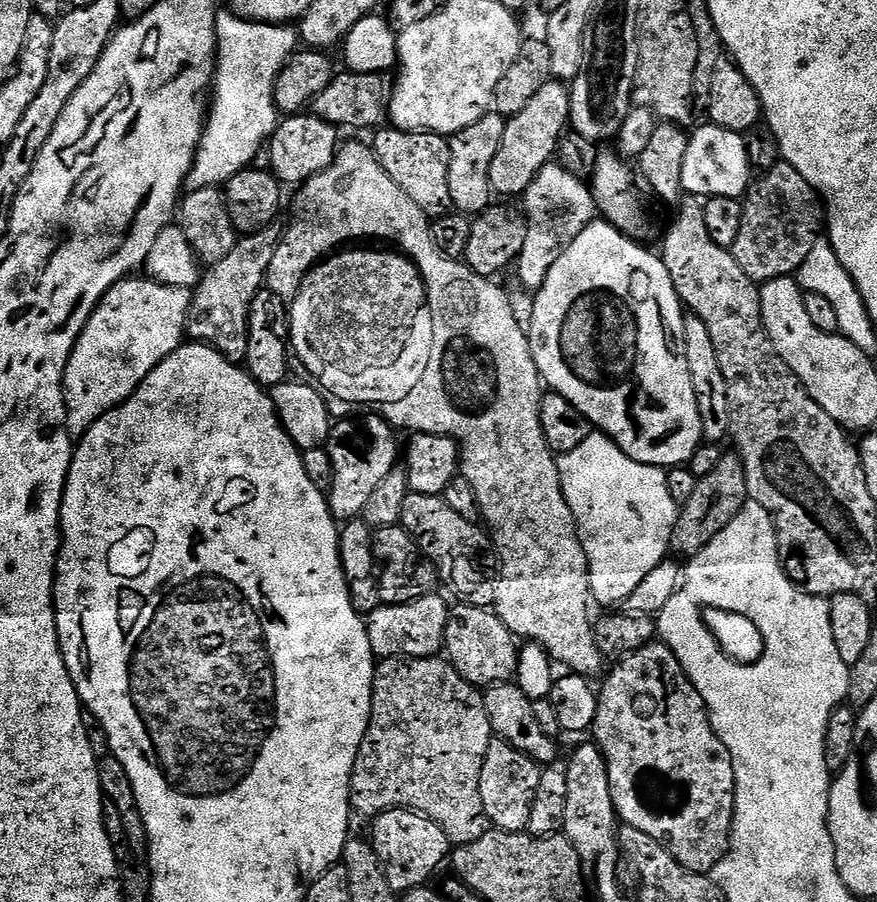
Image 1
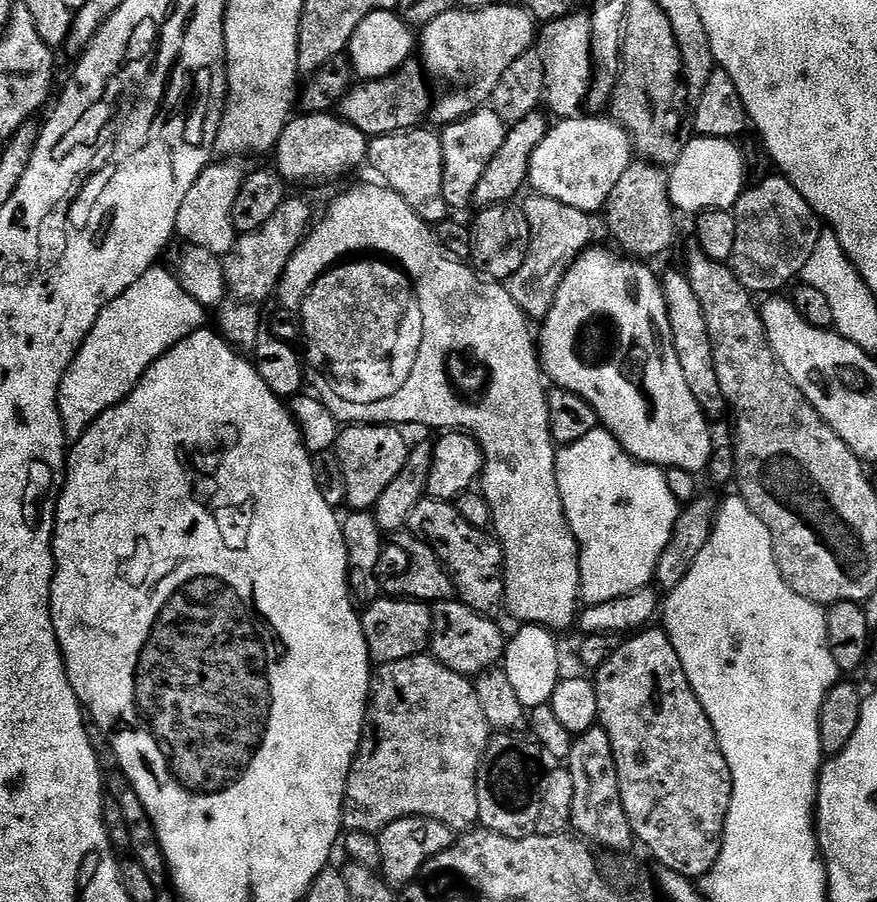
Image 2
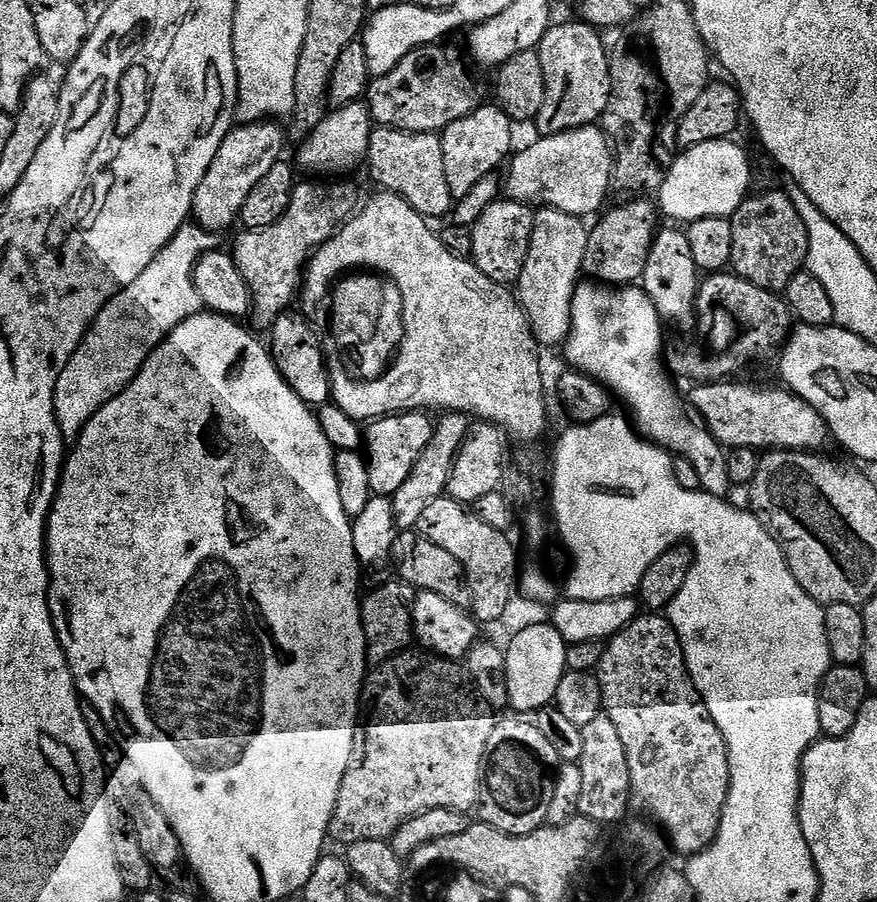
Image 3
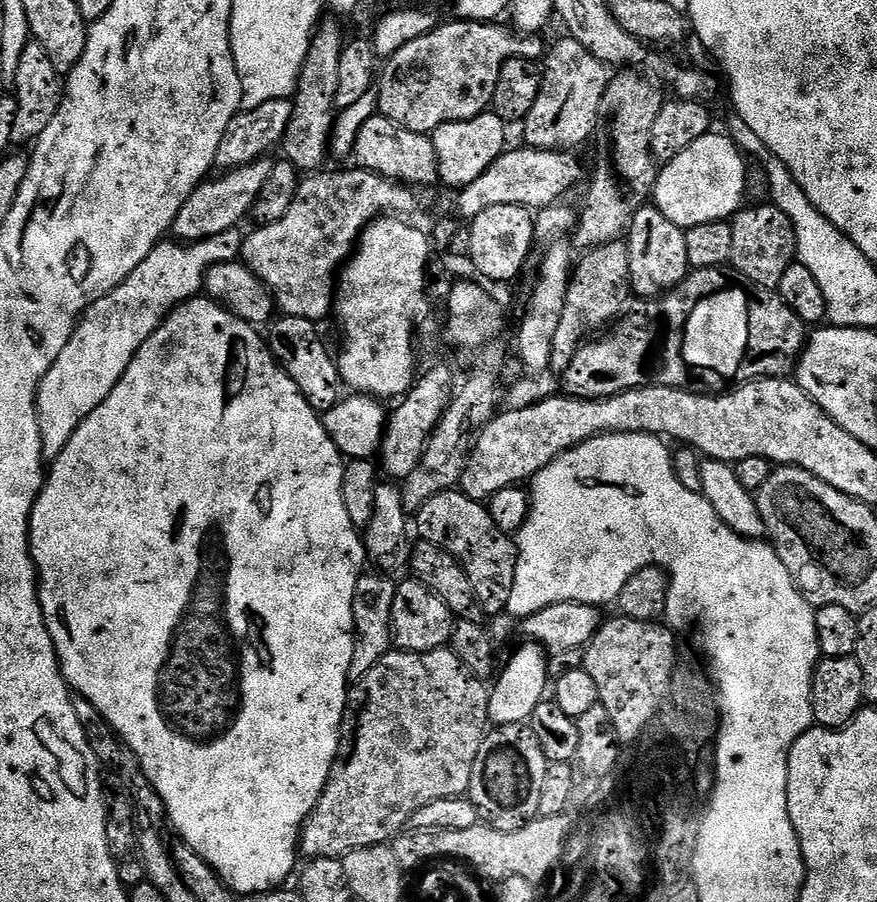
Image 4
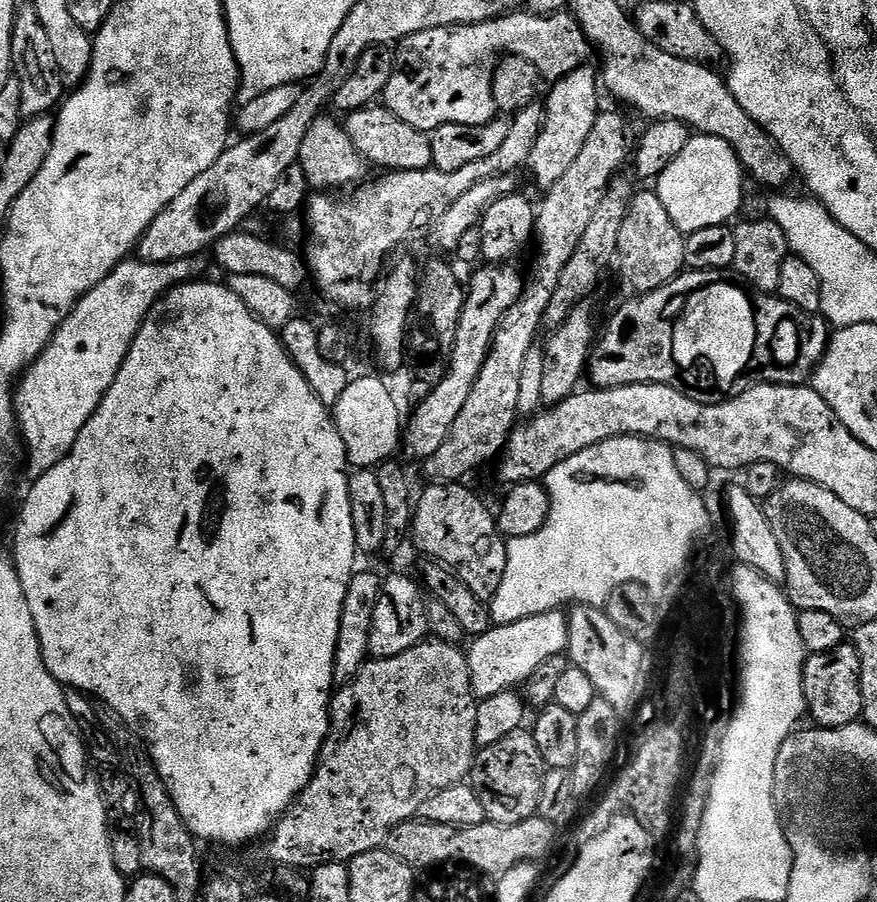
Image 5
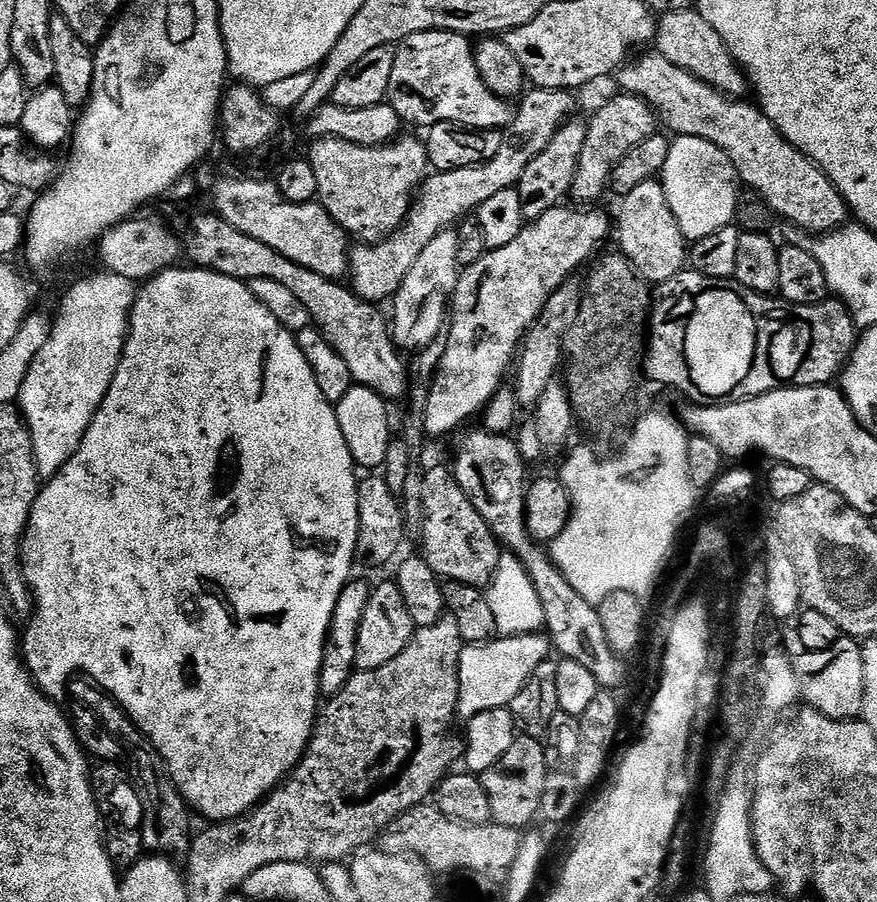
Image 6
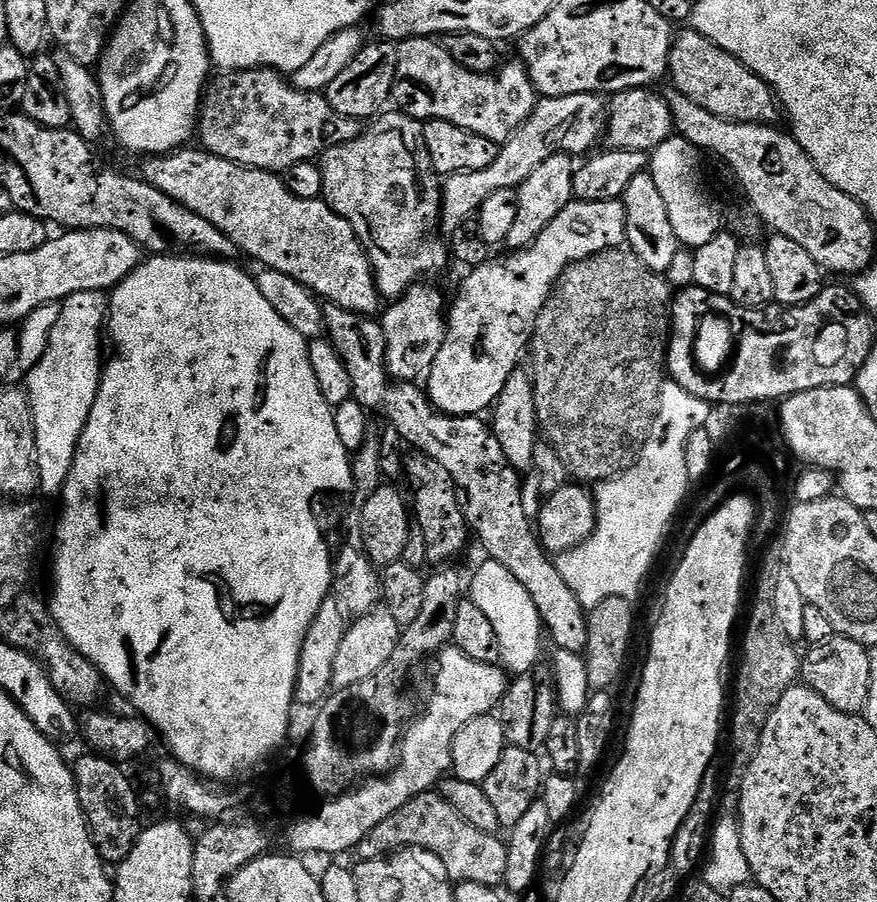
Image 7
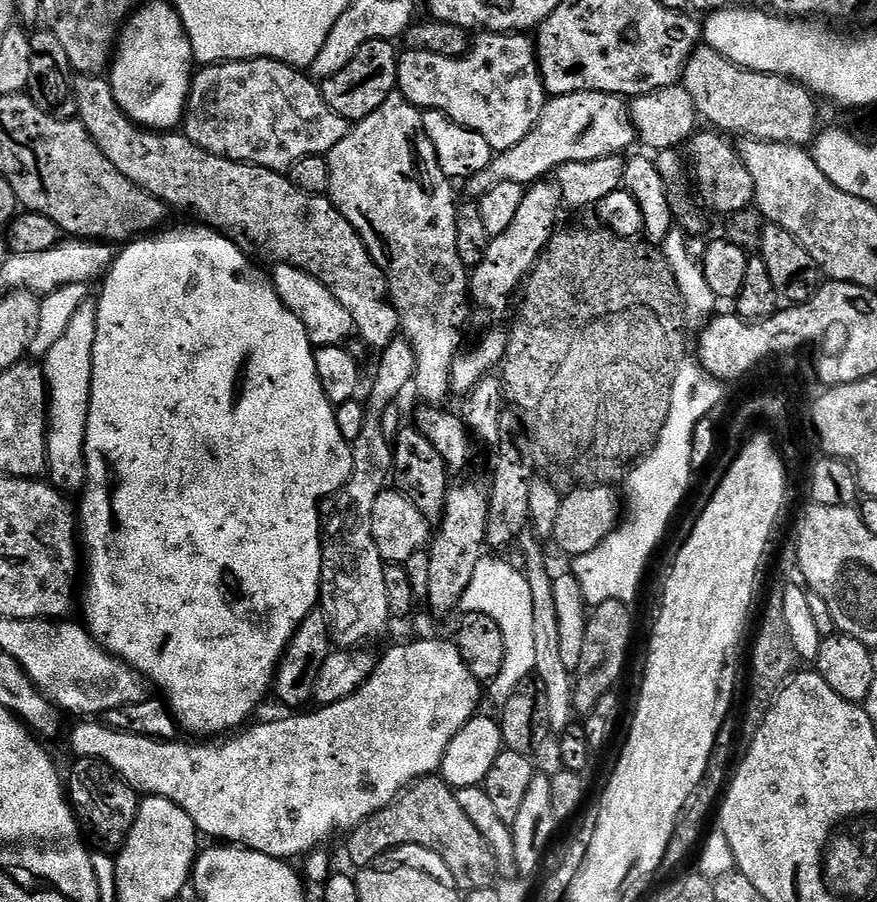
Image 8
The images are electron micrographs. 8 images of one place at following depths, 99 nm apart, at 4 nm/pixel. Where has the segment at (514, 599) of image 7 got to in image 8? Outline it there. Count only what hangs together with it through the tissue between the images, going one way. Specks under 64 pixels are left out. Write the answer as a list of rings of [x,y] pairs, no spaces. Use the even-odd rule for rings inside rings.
[[[482,558],[478,566],[474,566],[474,578],[470,578],[470,584],[466,586],[466,592],[460,599],[459,611],[481,612],[494,622],[498,622],[498,630],[502,630],[502,639],[506,642],[506,662],[502,662],[502,670],[498,678],[494,678],[486,688],[486,692],[503,702],[522,682],[522,678],[532,676],[535,673],[533,615],[531,614],[531,598],[527,591],[516,592],[516,572],[504,560],[488,560]]]

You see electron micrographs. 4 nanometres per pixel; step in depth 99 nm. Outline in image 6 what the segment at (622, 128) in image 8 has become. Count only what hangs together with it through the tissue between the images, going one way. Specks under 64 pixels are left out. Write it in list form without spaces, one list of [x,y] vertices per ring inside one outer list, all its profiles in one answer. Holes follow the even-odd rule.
[[[533,87],[525,91],[519,97],[518,107],[503,133],[504,141],[494,158],[462,170],[433,171],[421,184],[408,211],[408,219],[394,235],[378,244],[357,243],[349,251],[346,276],[352,279],[350,287],[356,296],[377,306],[383,305],[383,300],[384,303],[391,301],[402,286],[402,278],[410,274],[410,266],[414,266],[418,254],[426,250],[431,239],[439,232],[447,232],[459,225],[492,195],[507,188],[516,188],[526,166],[530,166],[530,162],[534,162],[534,158],[550,146],[550,138],[554,138],[557,130],[573,115],[572,96],[571,91],[558,88]]]

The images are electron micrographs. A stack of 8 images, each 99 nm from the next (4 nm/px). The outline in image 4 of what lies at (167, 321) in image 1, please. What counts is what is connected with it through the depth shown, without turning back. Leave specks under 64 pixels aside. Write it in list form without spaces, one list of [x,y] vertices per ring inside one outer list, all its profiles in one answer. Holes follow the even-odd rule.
[[[239,227],[226,230],[214,238],[184,242],[161,242],[106,298],[94,302],[80,317],[70,342],[58,354],[58,362],[50,366],[46,378],[40,380],[36,395],[38,422],[42,430],[42,450],[45,461],[62,454],[66,442],[74,438],[74,430],[118,386],[126,366],[138,354],[142,342],[158,330],[158,326],[175,308],[197,299],[205,291],[204,278],[215,264],[236,260],[244,251],[245,233]]]

